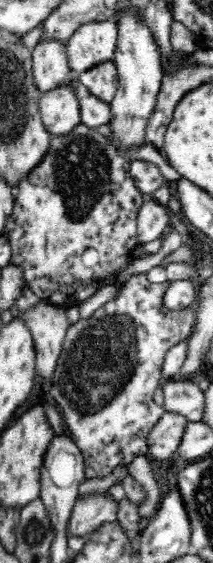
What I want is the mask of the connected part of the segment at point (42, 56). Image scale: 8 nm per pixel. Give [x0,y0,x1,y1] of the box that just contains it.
[32,39,73,94]

